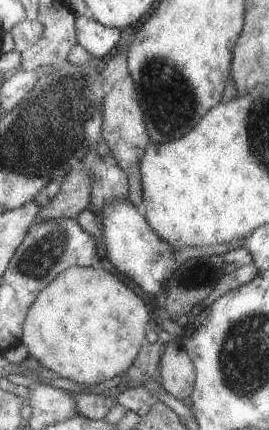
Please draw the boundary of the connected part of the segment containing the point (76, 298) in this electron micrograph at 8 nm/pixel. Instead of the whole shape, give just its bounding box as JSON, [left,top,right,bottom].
[23,266,151,389]

